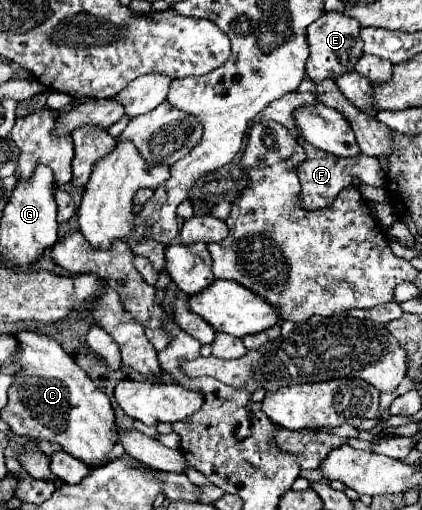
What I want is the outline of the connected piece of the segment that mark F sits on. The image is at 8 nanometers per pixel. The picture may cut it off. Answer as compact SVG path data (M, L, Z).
M298 136L298 144L306 152L306 160L302 164L298 164L298 168L296 168L298 178L300 178L300 186L302 186L300 194L298 194L300 208L304 208L304 210L328 208L332 204L334 196L340 194L342 190L346 190L348 186L352 186L354 180L358 180L360 184L386 188L386 172L382 170L378 158L368 158L364 154L358 154L354 158L338 158L338 156L332 156L332 154L328 154L324 150L314 148L302 136Z

